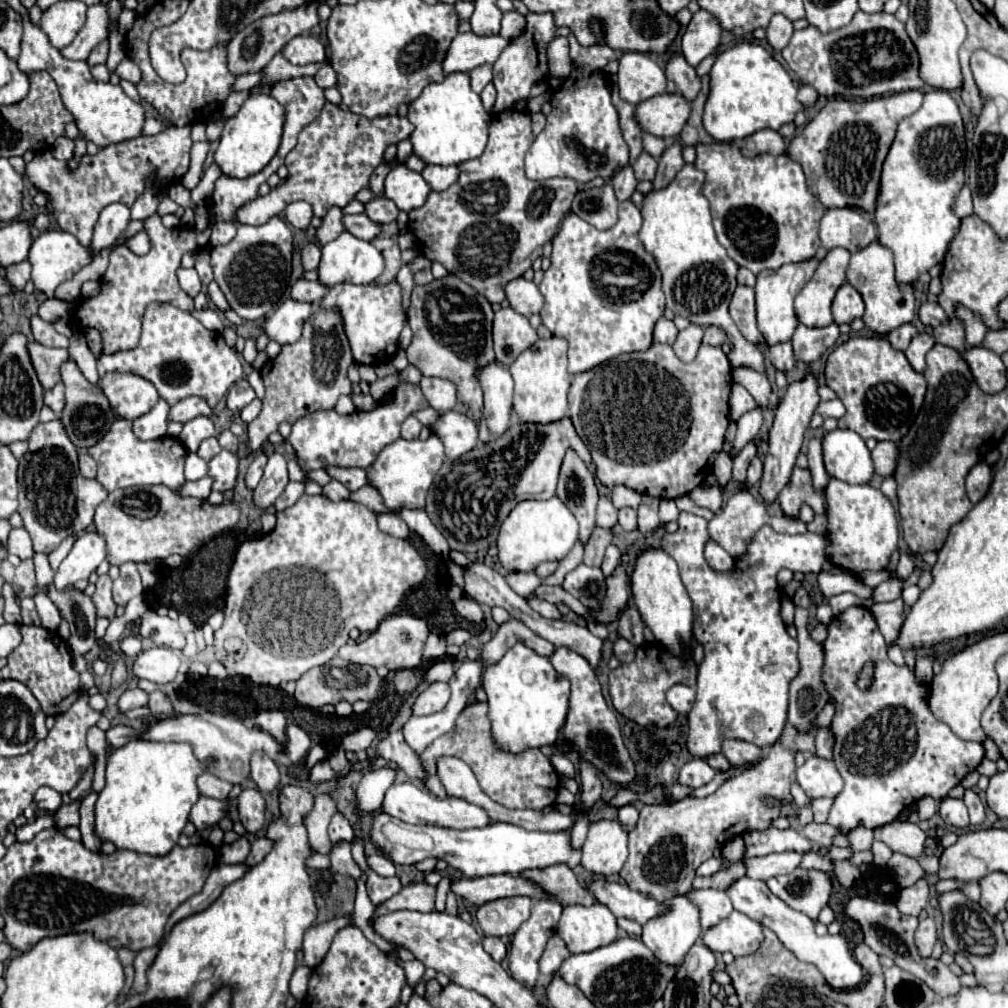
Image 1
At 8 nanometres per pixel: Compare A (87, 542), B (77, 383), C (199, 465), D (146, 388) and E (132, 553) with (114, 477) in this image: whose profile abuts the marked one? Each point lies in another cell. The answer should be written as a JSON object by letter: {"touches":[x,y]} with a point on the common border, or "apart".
{"A":"apart","B":{"touches":[104,433]},"C":{"touches":[184,466]},"D":{"touches":[124,418]},"E":{"touches":[145,484]}}

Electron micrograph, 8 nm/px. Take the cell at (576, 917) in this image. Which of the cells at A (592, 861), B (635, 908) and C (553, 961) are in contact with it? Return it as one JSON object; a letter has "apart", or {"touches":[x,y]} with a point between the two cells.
{"A":"apart","B":{"touches":[607,908]},"C":{"touches":[564,942]}}

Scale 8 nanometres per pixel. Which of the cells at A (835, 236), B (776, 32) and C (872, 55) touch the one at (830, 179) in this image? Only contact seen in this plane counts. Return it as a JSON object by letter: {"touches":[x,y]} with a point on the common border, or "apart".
{"A":{"touches":[837,207]},"B":"apart","C":{"touches":[876,96]}}

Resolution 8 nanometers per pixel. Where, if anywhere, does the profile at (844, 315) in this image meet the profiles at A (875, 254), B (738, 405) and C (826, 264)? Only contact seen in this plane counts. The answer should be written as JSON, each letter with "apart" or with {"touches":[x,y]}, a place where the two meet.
{"A":{"touches":[859,294]},"B":"apart","C":{"touches":[833,300]}}

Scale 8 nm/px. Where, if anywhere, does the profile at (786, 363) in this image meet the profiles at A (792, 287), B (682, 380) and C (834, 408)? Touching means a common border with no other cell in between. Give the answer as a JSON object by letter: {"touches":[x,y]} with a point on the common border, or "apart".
{"A":{"touches":[780,342]},"B":"apart","C":"apart"}

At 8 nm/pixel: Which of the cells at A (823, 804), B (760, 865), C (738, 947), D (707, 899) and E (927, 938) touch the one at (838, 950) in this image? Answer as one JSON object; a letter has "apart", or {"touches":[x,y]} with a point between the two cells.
{"A":"apart","B":{"touches":[755,879]},"C":{"touches":[747,915]},"D":{"touches":[730,900]},"E":"apart"}

